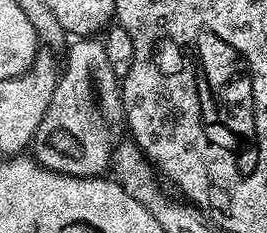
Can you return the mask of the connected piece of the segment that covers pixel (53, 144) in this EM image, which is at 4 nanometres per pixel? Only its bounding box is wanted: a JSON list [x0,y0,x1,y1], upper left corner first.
[32,36,112,177]

